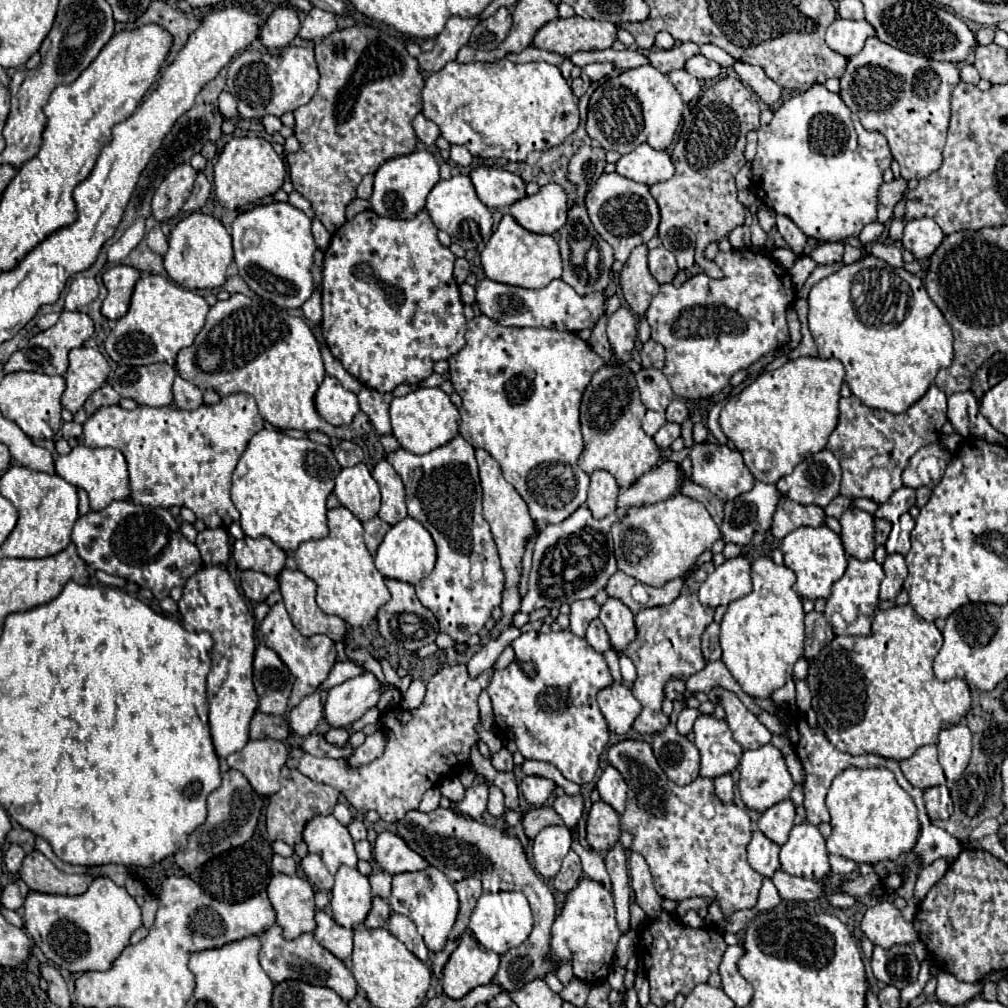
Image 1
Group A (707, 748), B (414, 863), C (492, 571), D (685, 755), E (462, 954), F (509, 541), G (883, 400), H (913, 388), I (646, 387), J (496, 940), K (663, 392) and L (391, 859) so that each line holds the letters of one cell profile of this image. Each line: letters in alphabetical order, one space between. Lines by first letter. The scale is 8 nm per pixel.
A
B L
C
D
E
F
G H
I K
J

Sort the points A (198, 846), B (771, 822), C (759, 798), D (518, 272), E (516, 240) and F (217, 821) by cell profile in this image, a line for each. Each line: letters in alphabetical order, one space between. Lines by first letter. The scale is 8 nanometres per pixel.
A F
B
C
D E

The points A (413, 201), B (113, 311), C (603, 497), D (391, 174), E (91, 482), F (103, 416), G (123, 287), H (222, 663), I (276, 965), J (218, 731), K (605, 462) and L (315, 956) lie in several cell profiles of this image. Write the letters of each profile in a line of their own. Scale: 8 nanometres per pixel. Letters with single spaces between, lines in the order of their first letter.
A D
B G
C
E
F
H J
I L
K

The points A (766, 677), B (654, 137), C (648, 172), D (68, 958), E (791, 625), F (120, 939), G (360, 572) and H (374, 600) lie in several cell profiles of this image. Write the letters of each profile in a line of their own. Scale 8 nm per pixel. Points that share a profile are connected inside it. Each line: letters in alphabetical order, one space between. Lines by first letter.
A E
B
C
D F
G H

